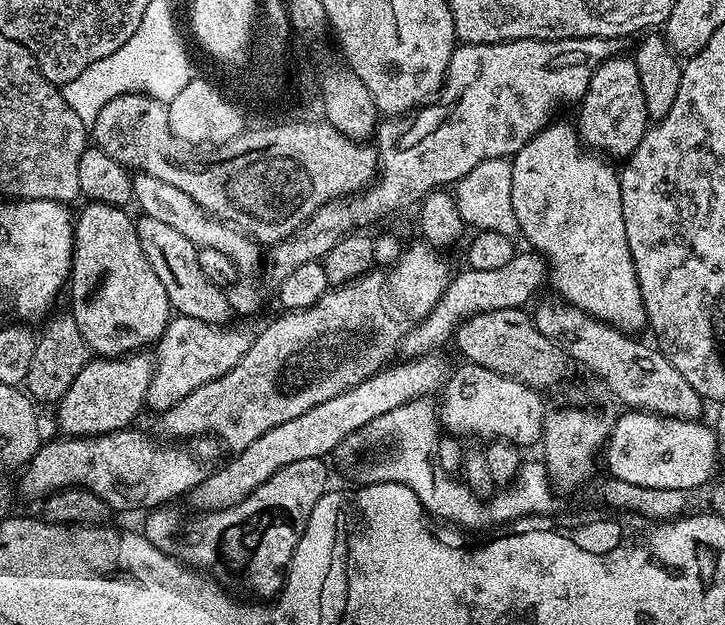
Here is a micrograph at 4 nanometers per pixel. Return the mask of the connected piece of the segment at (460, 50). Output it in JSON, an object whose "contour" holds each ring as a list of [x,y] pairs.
{"contour":[[[606,38],[457,43],[448,75],[434,102],[411,117],[413,120],[401,136],[396,132],[379,133],[380,170],[376,179],[351,199],[332,200],[322,206],[295,236],[287,236],[267,249],[269,282],[278,286],[298,266],[320,260],[334,250],[343,236],[407,204],[415,205],[433,190],[455,185],[479,163],[515,156],[533,136],[553,123],[560,104],[575,105],[583,100],[594,70],[603,60],[617,55],[616,46],[616,40]]]}

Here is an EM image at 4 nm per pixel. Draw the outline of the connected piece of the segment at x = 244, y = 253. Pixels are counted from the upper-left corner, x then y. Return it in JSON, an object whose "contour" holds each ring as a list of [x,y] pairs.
{"contour":[[[137,172],[132,178],[132,198],[135,207],[140,207],[139,211],[143,215],[159,218],[169,226],[174,226],[174,230],[179,230],[185,238],[190,238],[190,242],[194,242],[197,248],[222,250],[222,254],[226,254],[226,258],[234,262],[237,273],[252,272],[262,264],[261,245],[228,221],[219,220],[216,216],[205,212],[202,206],[198,206],[198,202],[194,202],[194,198],[182,194],[178,186],[170,186],[170,182],[162,182],[162,178],[157,176]]]}

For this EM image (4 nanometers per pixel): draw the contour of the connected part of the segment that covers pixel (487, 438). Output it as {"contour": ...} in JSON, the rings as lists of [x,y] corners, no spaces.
{"contour":[[[467,362],[461,365],[447,377],[438,400],[438,420],[445,433],[457,438],[481,436],[484,442],[508,440],[517,446],[541,439],[546,403],[537,389],[514,378],[494,374],[494,370],[486,370],[486,366]]]}

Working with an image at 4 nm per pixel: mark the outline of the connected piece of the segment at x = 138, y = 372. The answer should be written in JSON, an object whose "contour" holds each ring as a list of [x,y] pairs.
{"contour":[[[133,354],[115,358],[92,358],[74,378],[70,390],[55,405],[56,420],[64,436],[101,436],[127,428],[145,407],[148,399],[148,379],[154,360],[148,354]]]}

